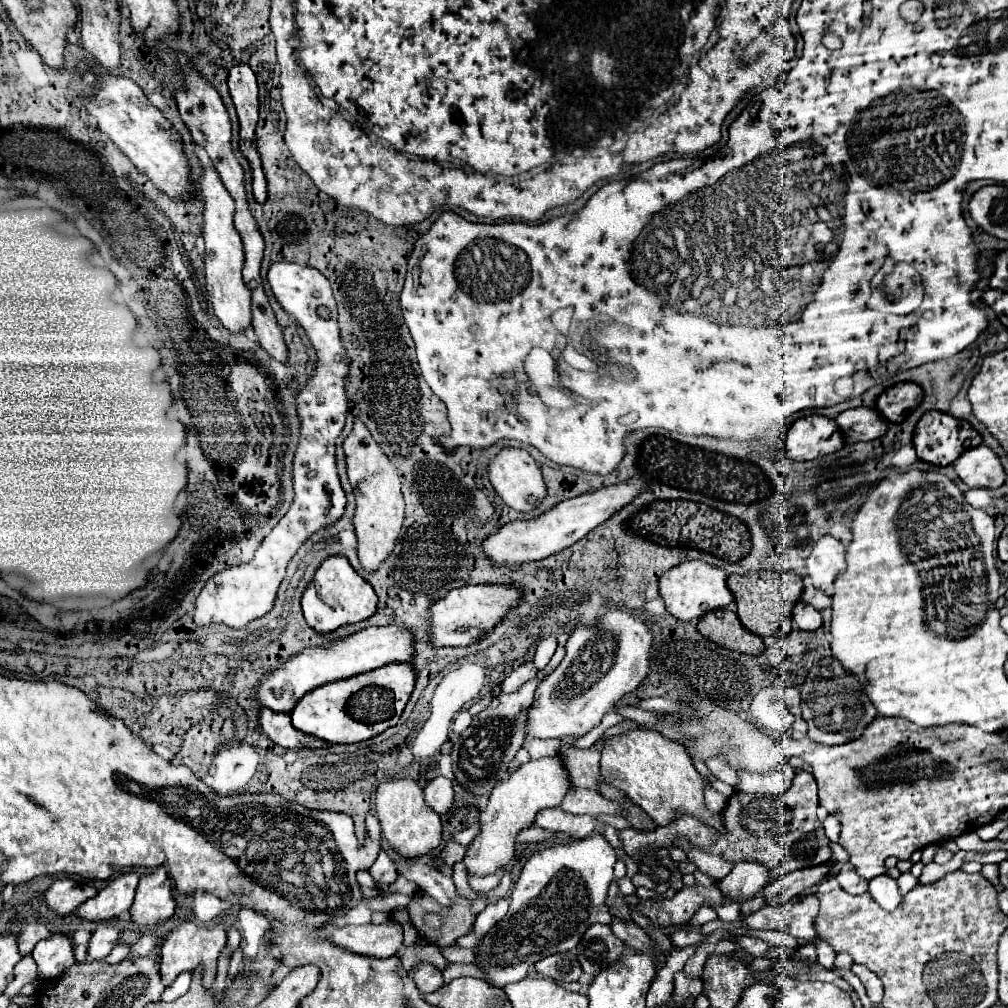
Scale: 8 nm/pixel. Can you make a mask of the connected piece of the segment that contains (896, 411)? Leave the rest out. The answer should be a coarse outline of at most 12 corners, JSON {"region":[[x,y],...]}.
{"region":[[914,382],[888,388],[876,408],[890,422],[904,422],[922,402]]}

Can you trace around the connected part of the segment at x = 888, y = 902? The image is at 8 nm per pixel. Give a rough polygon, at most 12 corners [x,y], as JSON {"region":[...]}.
{"region":[[874,878],[868,892],[884,910],[902,902],[896,878]]}

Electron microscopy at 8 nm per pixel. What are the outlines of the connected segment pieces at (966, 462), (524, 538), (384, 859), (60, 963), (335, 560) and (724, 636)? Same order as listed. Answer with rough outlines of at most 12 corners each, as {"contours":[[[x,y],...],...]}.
{"contours":[[[988,446],[954,462],[970,488],[1000,488],[1004,468]],[[628,482],[564,500],[512,522],[482,544],[498,564],[572,546],[646,488]],[[384,850],[372,864],[370,874],[380,886],[398,878],[394,862]],[[52,934],[32,950],[34,986],[56,980],[74,964],[70,936]],[[342,556],[302,596],[318,634],[368,620],[378,596]],[[722,608],[698,620],[698,632],[728,650],[762,654],[736,612]]]}

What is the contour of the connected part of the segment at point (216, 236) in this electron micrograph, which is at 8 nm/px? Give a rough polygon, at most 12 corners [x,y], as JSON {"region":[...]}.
{"region":[[202,168],[204,274],[216,318],[252,326],[234,200]]}

